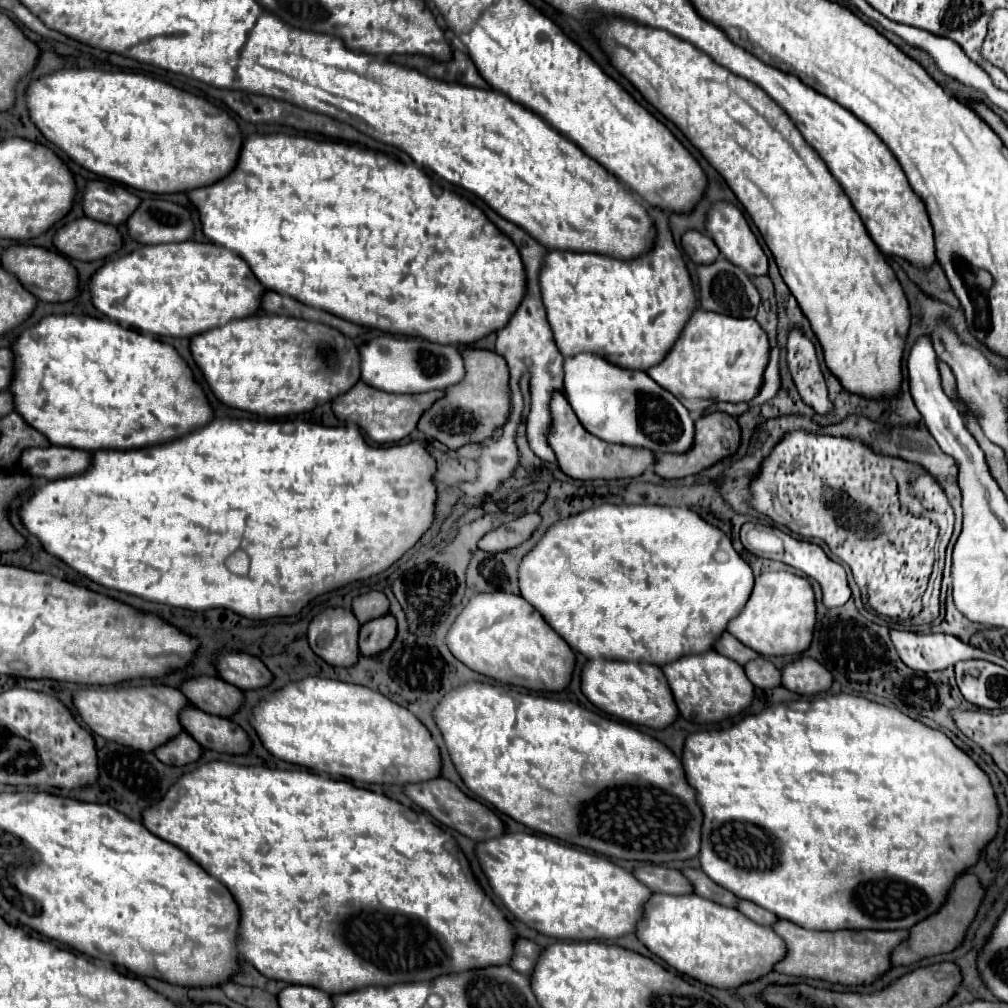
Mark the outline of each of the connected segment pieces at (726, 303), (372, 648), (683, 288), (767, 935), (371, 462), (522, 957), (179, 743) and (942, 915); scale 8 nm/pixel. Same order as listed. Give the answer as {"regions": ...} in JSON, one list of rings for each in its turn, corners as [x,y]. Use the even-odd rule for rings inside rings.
{"regions":[[[[718,257],[710,265],[698,265],[696,267],[698,275],[698,289],[700,289],[700,305],[706,311],[730,315],[730,317],[754,317],[756,309],[760,305],[760,295],[756,287],[752,285],[750,277],[742,267],[736,267],[724,257]]],[[[382,615],[380,619],[370,619],[360,627],[360,651],[364,655],[374,655],[390,647],[396,637],[396,619],[392,615]]],[[[648,207],[648,215],[654,223],[656,237],[654,247],[634,259],[614,259],[598,253],[576,253],[546,249],[540,269],[540,291],[542,303],[546,307],[548,323],[554,333],[554,341],[564,357],[590,351],[598,353],[610,363],[628,369],[646,371],[654,363],[660,363],[678,339],[682,327],[688,321],[688,315],[696,307],[694,287],[680,251],[674,247],[668,213],[658,207]]],[[[652,893],[648,901],[642,905],[642,915],[636,925],[636,937],[644,947],[648,947],[656,957],[666,961],[678,973],[718,989],[734,989],[746,981],[754,981],[760,975],[772,971],[774,963],[786,955],[784,941],[770,927],[756,925],[748,921],[740,911],[718,905],[694,893],[688,893],[688,895]]],[[[212,419],[210,423],[202,425],[200,429],[194,429],[192,433],[184,435],[182,439],[174,439],[162,445],[150,445],[144,449],[98,449],[96,453],[96,463],[92,463],[92,467],[88,467],[88,471],[84,471],[84,475],[72,475],[72,479],[54,479],[54,481],[46,481],[42,487],[36,487],[34,493],[22,501],[18,517],[22,521],[22,525],[26,527],[26,531],[30,535],[34,535],[46,553],[58,557],[60,561],[64,561],[68,567],[72,567],[74,571],[78,571],[80,575],[96,581],[98,585],[106,587],[106,589],[116,589],[116,591],[124,591],[130,595],[136,595],[140,599],[152,601],[152,603],[162,603],[162,605],[170,605],[170,607],[180,607],[180,609],[190,609],[190,611],[204,611],[204,609],[212,609],[212,607],[224,607],[230,609],[238,615],[244,615],[248,619],[268,619],[268,617],[288,617],[288,615],[296,615],[310,599],[314,599],[316,595],[322,595],[326,591],[338,589],[350,581],[356,579],[366,579],[372,577],[376,573],[382,573],[384,569],[388,569],[394,561],[398,561],[420,537],[422,533],[430,527],[432,523],[432,515],[434,515],[434,499],[436,499],[436,487],[432,485],[432,475],[436,471],[436,463],[434,459],[424,451],[424,447],[420,447],[416,441],[406,443],[406,445],[392,445],[392,447],[370,447],[362,433],[358,431],[356,425],[340,425],[340,427],[324,427],[324,425],[316,425],[316,423],[306,423],[300,419],[286,419],[286,421],[250,421],[250,419]]],[[[516,937],[514,939],[514,953],[512,953],[508,965],[514,971],[528,975],[532,971],[532,965],[534,965],[538,953],[540,953],[540,947],[536,943],[532,943],[530,939],[524,939],[524,937]]],[[[178,733],[174,739],[166,741],[164,745],[158,745],[154,749],[154,753],[158,755],[158,759],[162,763],[168,763],[168,765],[186,765],[186,763],[192,763],[200,757],[200,745],[186,733]]],[[[964,873],[958,875],[958,879],[954,879],[954,885],[950,887],[950,893],[946,897],[946,901],[942,903],[940,911],[936,911],[932,917],[922,919],[920,923],[916,923],[916,927],[908,929],[908,939],[904,939],[890,955],[892,965],[912,965],[916,961],[920,961],[922,957],[932,957],[938,953],[948,953],[952,951],[956,945],[960,945],[962,935],[966,931],[966,927],[970,925],[980,901],[982,901],[982,885],[978,883],[978,877],[974,877],[972,873]]]]}

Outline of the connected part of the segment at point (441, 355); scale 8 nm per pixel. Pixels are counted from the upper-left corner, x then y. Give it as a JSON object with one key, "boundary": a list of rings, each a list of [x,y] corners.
{"boundary":[[[380,335],[360,347],[360,375],[370,387],[388,393],[424,393],[432,389],[446,389],[464,377],[464,363],[454,345],[438,345],[420,337],[398,339]]]}

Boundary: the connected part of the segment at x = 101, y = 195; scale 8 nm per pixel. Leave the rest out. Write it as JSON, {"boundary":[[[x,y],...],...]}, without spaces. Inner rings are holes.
{"boundary":[[[108,179],[88,181],[82,193],[84,215],[110,225],[122,225],[134,213],[138,203],[140,199],[134,193]]]}

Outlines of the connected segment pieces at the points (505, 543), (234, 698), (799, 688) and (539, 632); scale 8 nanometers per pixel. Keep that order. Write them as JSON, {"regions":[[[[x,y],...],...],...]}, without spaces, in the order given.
{"regions":[[[[524,513],[522,517],[508,521],[504,525],[498,525],[496,529],[488,531],[480,541],[478,541],[478,549],[482,551],[506,551],[510,547],[516,547],[518,543],[526,541],[532,531],[538,527],[540,523],[540,515],[538,513]]],[[[208,675],[184,679],[180,691],[194,707],[220,717],[232,715],[244,701],[244,695],[238,687]]],[[[800,657],[782,667],[782,685],[798,695],[816,695],[828,691],[832,675],[812,657]]],[[[476,593],[454,619],[446,635],[452,655],[486,677],[534,691],[560,691],[570,683],[574,651],[520,595]]]]}

